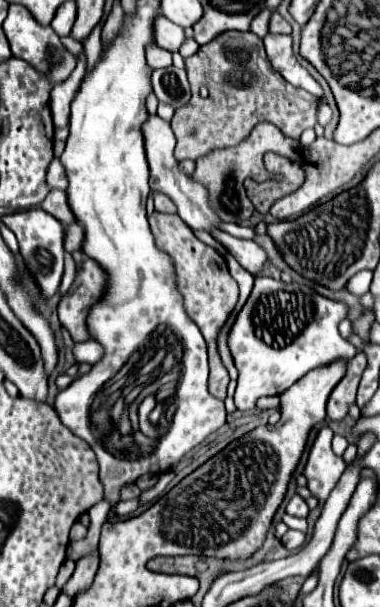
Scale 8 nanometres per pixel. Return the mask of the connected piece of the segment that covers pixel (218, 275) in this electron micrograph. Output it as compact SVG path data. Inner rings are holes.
M152 213L148 217L148 221L150 221L150 229L152 229L158 249L162 249L164 253L168 253L172 257L174 273L176 273L176 287L184 299L184 309L186 309L188 317L200 327L204 339L206 339L208 361L210 361L208 389L216 399L226 399L226 387L230 383L230 377L228 377L228 371L218 355L216 339L218 339L220 329L226 325L230 313L234 311L234 307L238 303L238 293L240 293L238 285L232 279L224 257L216 249L202 243L194 235L194 231L188 229L188 225L184 225L184 221L180 221L178 215Z

